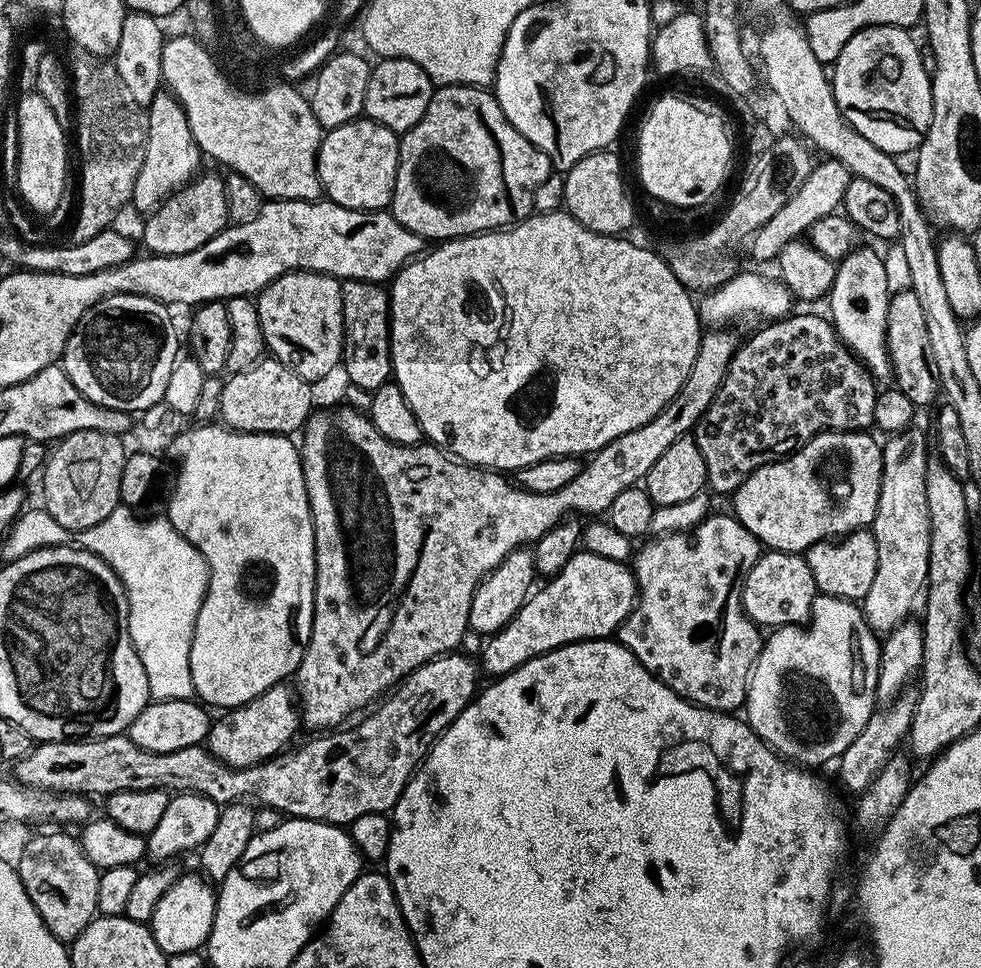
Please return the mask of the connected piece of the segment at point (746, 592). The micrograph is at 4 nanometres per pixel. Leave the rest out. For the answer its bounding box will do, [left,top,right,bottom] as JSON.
[742,551,817,630]

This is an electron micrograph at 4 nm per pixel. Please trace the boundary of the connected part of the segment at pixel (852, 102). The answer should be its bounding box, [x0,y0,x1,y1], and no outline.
[830,25,932,154]

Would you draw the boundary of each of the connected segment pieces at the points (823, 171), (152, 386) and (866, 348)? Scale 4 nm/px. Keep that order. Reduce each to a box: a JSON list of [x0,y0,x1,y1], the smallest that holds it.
[[750,158,852,260],[62,292,182,414],[826,247,890,377]]

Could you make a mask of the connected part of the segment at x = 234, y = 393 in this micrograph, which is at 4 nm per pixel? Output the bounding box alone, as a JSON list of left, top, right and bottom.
[219,358,314,436]

